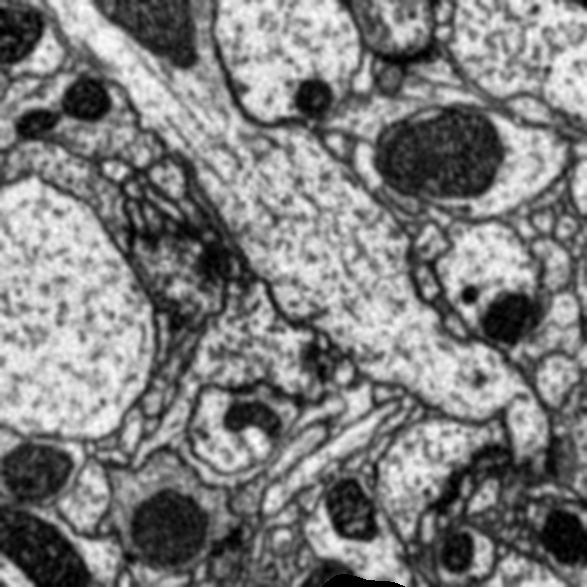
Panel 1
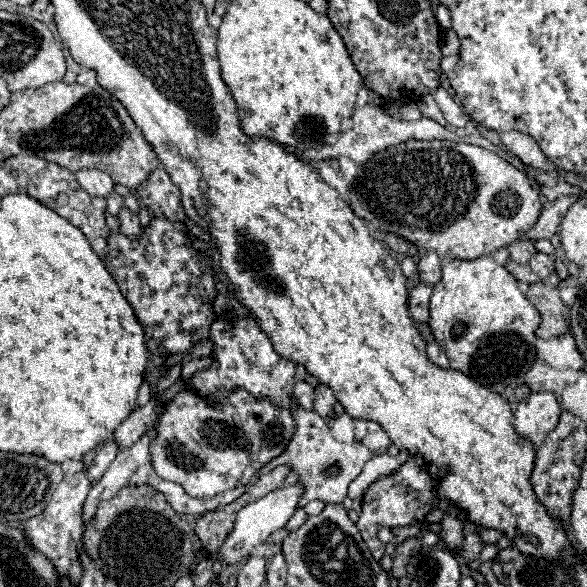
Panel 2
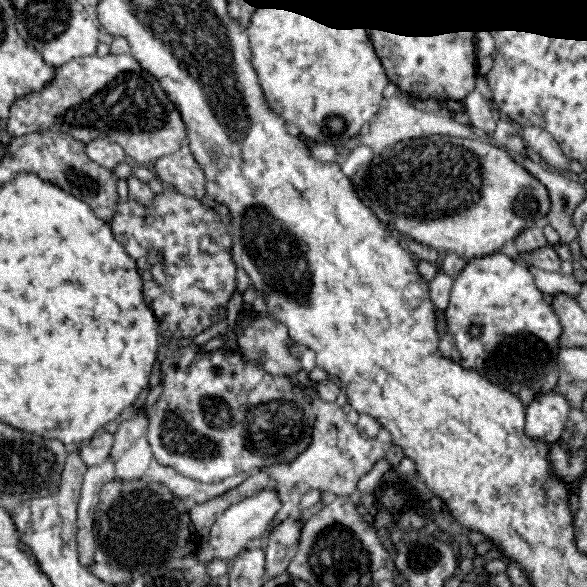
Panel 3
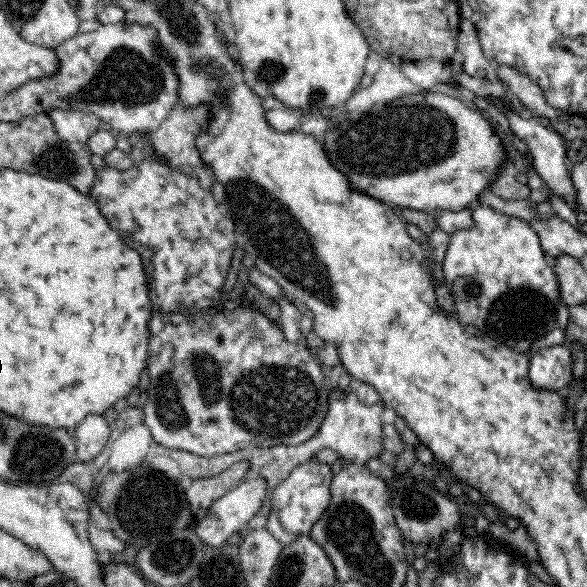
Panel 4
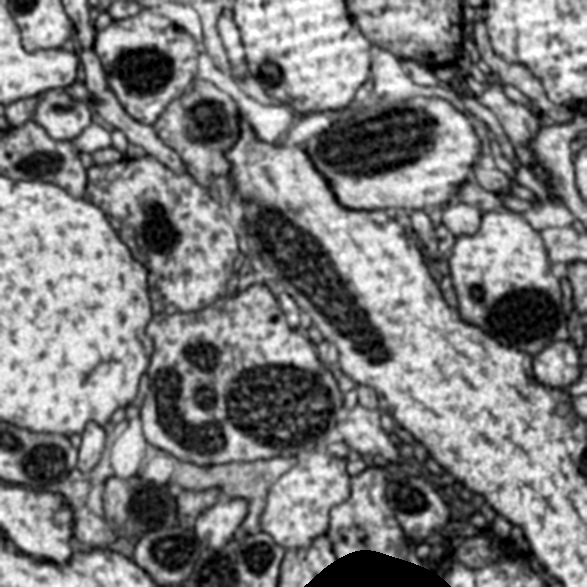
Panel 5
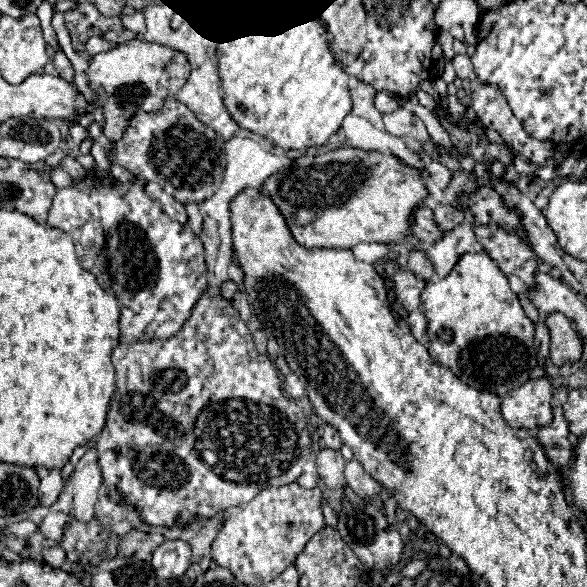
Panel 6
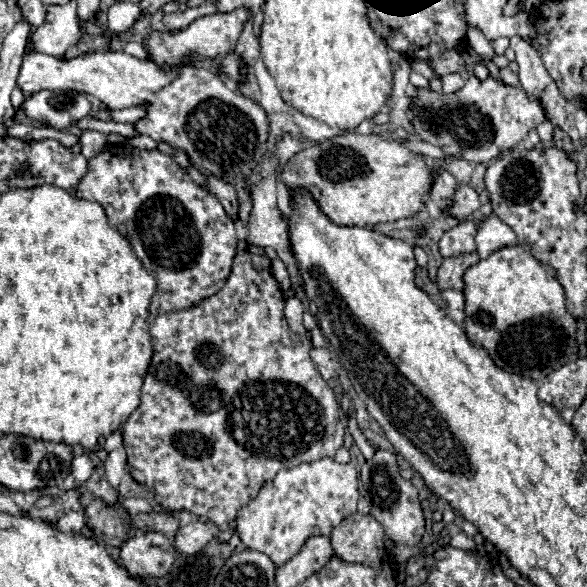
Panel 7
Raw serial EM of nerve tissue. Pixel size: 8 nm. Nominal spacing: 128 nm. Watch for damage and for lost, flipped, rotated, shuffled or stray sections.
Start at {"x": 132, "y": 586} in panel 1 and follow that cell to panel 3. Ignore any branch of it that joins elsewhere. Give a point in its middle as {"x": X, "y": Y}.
{"x": 98, "y": 476}

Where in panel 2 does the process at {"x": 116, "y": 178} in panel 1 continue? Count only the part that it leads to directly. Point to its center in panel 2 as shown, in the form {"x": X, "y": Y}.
{"x": 98, "y": 184}

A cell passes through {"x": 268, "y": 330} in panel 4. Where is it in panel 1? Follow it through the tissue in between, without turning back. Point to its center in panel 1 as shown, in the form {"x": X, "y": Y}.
{"x": 233, "y": 430}

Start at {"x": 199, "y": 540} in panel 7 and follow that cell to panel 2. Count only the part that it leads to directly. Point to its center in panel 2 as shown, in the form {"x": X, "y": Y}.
{"x": 255, "y": 523}

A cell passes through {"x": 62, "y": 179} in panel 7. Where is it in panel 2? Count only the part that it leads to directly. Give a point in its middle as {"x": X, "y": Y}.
{"x": 51, "y": 184}

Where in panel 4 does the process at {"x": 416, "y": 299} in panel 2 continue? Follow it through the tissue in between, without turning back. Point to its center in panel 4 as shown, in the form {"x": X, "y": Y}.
{"x": 439, "y": 242}

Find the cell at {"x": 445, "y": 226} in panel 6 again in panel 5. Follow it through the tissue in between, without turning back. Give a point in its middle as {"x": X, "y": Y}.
{"x": 494, "y": 181}

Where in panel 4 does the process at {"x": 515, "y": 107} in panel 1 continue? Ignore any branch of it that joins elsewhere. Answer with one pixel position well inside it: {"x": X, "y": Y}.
{"x": 527, "y": 90}

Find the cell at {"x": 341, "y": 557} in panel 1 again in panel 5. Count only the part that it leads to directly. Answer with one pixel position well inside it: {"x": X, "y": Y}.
{"x": 366, "y": 535}

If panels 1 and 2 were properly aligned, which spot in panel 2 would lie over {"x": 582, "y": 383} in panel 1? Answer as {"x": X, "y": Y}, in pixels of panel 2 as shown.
{"x": 561, "y": 424}

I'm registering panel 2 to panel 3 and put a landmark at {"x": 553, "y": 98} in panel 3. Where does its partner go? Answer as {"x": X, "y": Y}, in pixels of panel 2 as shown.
{"x": 528, "y": 96}

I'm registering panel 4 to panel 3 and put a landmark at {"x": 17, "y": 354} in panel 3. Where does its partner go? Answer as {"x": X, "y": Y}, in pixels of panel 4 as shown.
{"x": 13, "y": 338}

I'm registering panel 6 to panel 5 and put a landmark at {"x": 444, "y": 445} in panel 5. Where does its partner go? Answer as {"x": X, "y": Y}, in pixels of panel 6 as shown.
{"x": 406, "y": 484}

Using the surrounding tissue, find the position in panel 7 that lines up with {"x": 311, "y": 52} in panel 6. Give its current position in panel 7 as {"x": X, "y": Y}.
{"x": 352, "y": 30}

